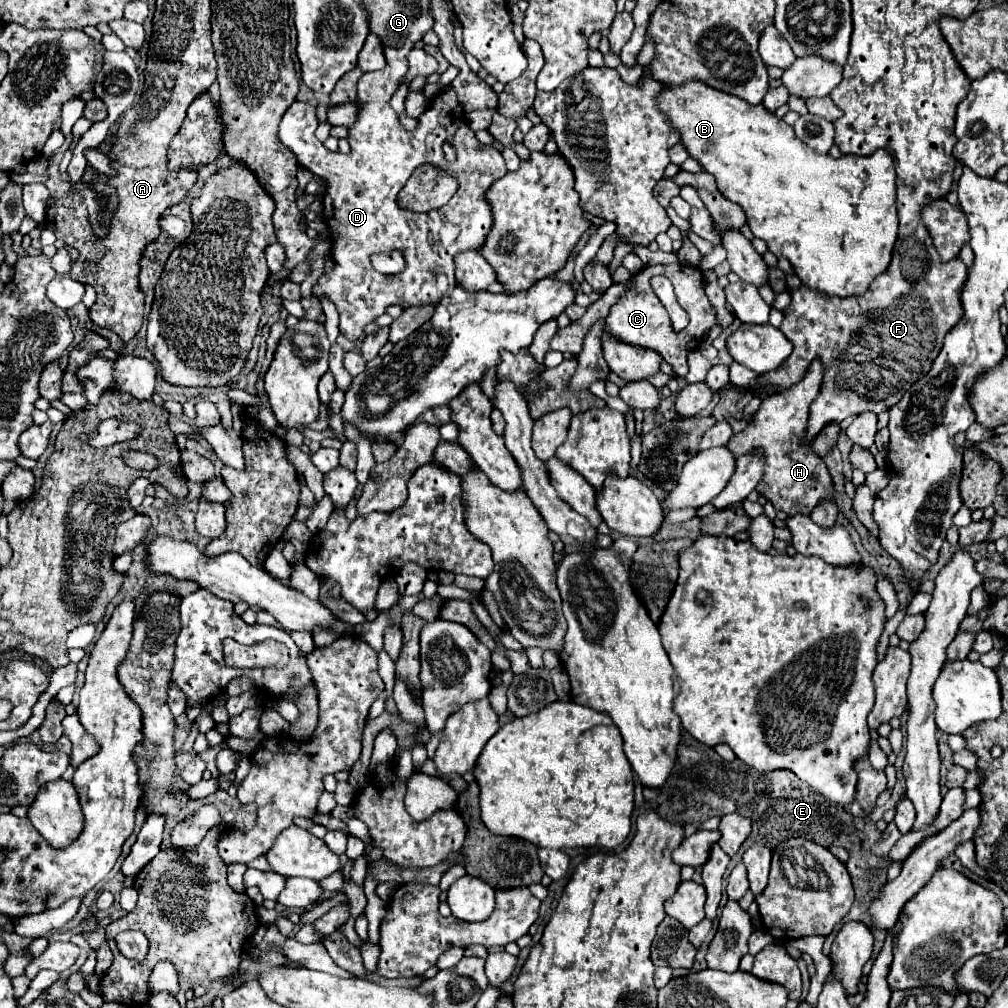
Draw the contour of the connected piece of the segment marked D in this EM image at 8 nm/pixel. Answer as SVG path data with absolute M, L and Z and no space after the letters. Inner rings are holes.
M451 87L431 101L429 109L417 119L419 127L415 131L405 131L399 125L389 103L357 103L363 113L359 113L359 121L349 129L349 155L329 151L315 137L319 123L317 105L295 101L279 123L279 139L283 145L293 149L299 165L327 183L323 217L325 223L337 231L331 251L335 267L321 275L313 287L313 295L327 295L337 305L341 315L339 329L349 341L357 341L363 335L363 327L383 315L389 305L399 305L403 309L437 305L441 297L455 289L455 255L463 251L481 251L485 245L493 225L491 203L485 193L495 179L507 173L503 153L493 149L493 145L479 143L475 131L463 123L465 113ZM451 135L457 147L457 161L447 165L441 145L445 139L451 139ZM421 165L433 165L437 171L453 175L459 181L459 189L451 201L429 213L413 213L397 205L399 191ZM387 251L403 253L407 261L405 271L383 275L373 269L371 255Z

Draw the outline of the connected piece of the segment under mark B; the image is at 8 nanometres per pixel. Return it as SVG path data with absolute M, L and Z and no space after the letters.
M699 83L667 87L659 95L659 107L671 115L689 155L715 175L719 191L745 209L753 235L763 239L777 257L787 257L803 285L837 297L857 297L865 295L875 277L887 271L897 241L895 163L887 149L877 149L867 157L841 155L833 159L831 155L815 155L809 145L795 137L791 125L767 113L761 105L747 105L739 97Z

